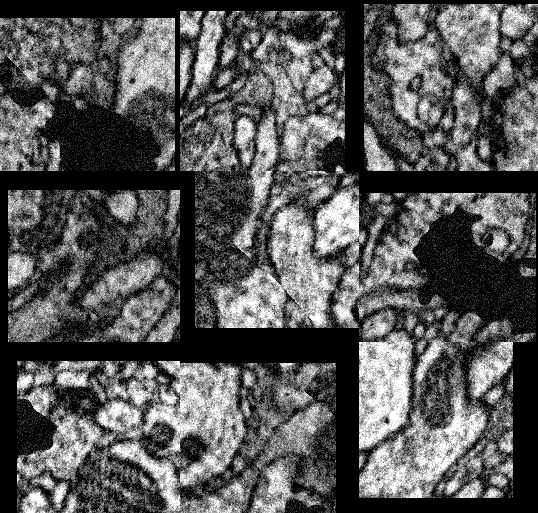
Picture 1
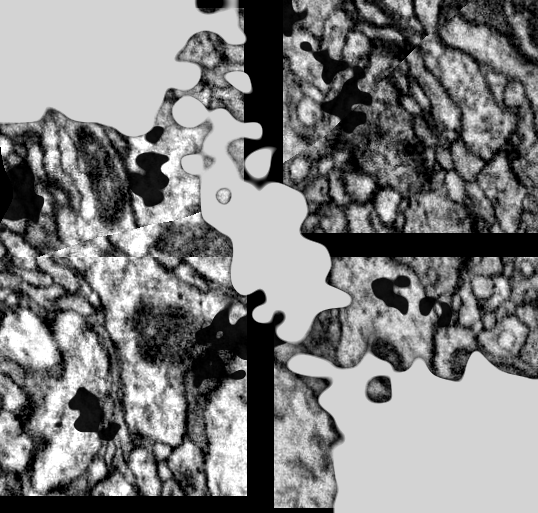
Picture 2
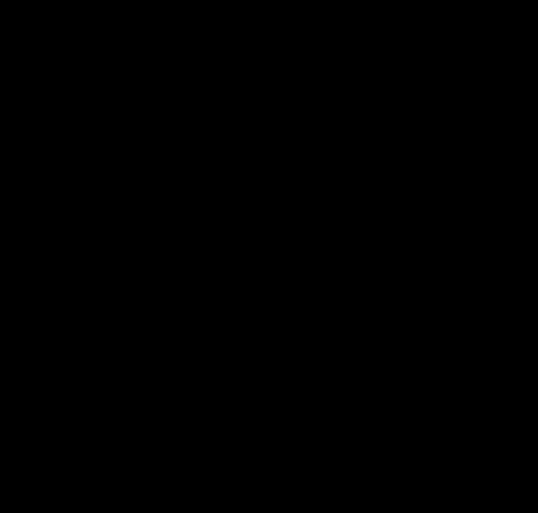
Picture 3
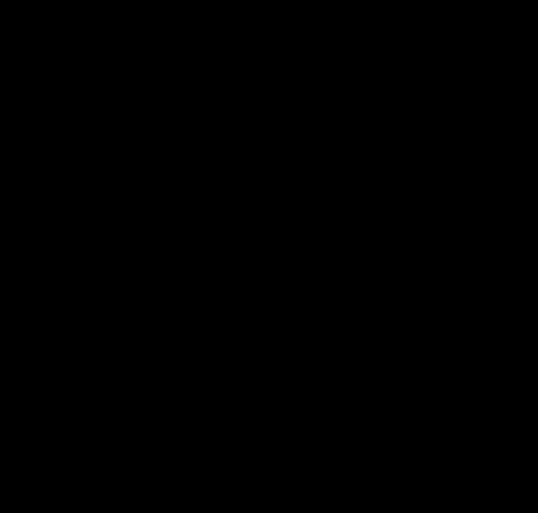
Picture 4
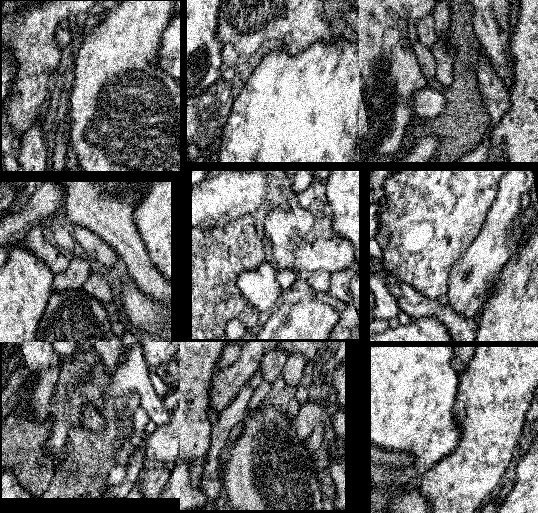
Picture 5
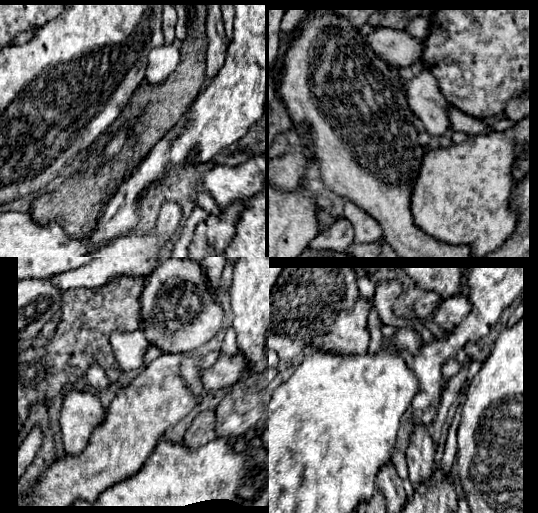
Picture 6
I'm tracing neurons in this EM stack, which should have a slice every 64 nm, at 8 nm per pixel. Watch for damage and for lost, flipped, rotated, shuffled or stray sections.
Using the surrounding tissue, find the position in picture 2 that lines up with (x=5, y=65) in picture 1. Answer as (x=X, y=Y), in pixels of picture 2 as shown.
(x=429, y=138)

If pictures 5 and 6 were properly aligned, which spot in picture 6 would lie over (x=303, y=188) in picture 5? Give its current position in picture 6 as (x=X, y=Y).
(x=208, y=290)

